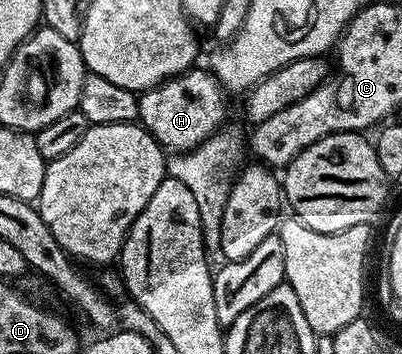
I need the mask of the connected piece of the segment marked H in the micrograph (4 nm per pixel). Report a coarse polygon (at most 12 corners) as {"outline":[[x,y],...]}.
{"outline":[[207,68],[139,94],[139,124],[173,154],[221,128],[226,90]]}

